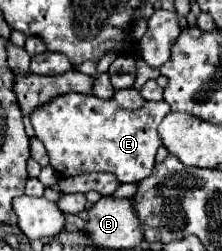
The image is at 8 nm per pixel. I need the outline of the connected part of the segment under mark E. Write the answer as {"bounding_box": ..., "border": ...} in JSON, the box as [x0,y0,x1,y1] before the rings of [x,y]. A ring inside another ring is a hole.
{"bounding_box":[30,93,170,183],"border":[[[66,93],[50,99],[30,115],[36,137],[44,143],[50,165],[64,177],[90,171],[110,171],[122,183],[138,183],[150,175],[154,157],[162,139],[158,125],[170,113],[166,101],[146,101],[140,109],[120,109],[112,99],[104,101],[94,95]]]}

